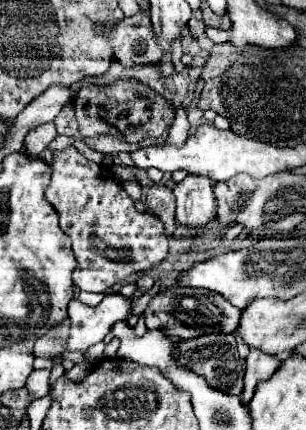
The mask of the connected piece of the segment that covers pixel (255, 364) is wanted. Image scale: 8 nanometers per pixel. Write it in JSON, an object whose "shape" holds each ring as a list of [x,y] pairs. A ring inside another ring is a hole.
{"shape":[[[250,347],[250,353],[246,357],[246,375],[244,375],[244,391],[242,391],[242,403],[248,403],[254,395],[254,387],[258,381],[270,377],[280,367],[280,361],[276,355],[262,353],[260,349]]]}

